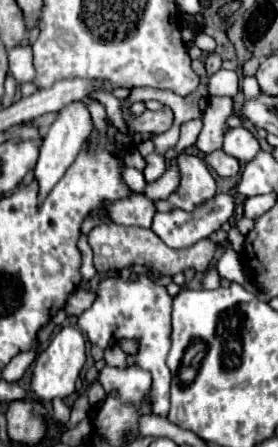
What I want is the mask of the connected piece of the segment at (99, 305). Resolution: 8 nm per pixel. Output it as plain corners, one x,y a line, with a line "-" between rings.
106,276
100,280
96,290
94,304
78,316
78,328
86,334
86,338
106,350
116,344
120,338
130,338
140,342
140,350
136,356
128,356
128,364
138,364
148,370
154,378
152,384
152,412
158,416
166,416
170,410
170,370
166,366
166,354
170,350
170,310
172,296
166,288
154,284
148,276
140,276
136,282
124,282
120,276

